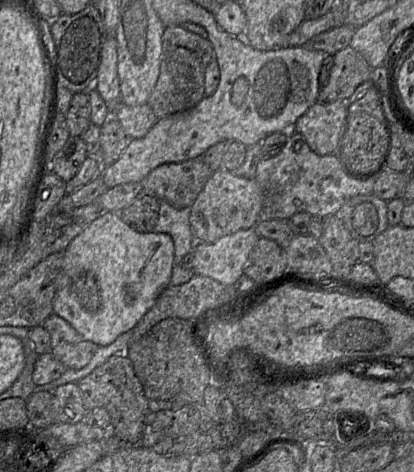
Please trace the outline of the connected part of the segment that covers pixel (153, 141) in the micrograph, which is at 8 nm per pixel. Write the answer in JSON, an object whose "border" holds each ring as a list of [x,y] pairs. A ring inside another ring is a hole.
{"border":[[[212,22],[212,26],[210,26],[209,29],[205,29],[208,40],[211,42],[212,47],[214,49],[214,57],[216,58],[216,61],[218,63],[219,71],[220,71],[220,80],[219,84],[215,90],[215,92],[210,96],[205,96],[200,102],[198,102],[195,106],[192,108],[189,108],[187,110],[169,115],[165,118],[156,119],[155,124],[151,127],[151,129],[147,132],[147,134],[143,138],[138,139],[131,139],[129,140],[129,143],[126,147],[126,149],[123,151],[121,156],[118,160],[116,160],[114,163],[103,166],[101,170],[101,175],[99,176],[103,184],[106,186],[106,190],[109,188],[113,188],[116,185],[119,184],[126,184],[126,183],[138,183],[140,182],[156,167],[164,164],[169,163],[180,163],[181,161],[191,160],[197,157],[201,157],[202,154],[207,151],[208,148],[215,145],[218,142],[221,141],[237,141],[244,144],[246,147],[252,146],[256,143],[261,143],[262,140],[267,137],[268,135],[276,132],[276,131],[290,131],[293,126],[295,125],[297,119],[302,116],[308,108],[310,108],[314,103],[317,102],[319,90],[321,87],[325,86],[330,74],[331,69],[331,56],[326,55],[325,53],[315,50],[311,47],[307,46],[283,46],[279,47],[273,50],[268,51],[262,51],[259,49],[254,48],[252,45],[250,45],[242,36],[234,36],[231,35],[224,30],[222,30],[217,22]],[[238,77],[243,77],[248,82],[248,91],[247,95],[243,101],[243,103],[240,106],[236,106],[232,103],[231,97],[230,97],[230,91],[232,89],[232,85],[235,82],[235,80]]]}

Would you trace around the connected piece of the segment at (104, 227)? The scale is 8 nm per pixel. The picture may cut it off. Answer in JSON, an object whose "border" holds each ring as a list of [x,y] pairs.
{"border":[[[102,212],[79,235],[77,235],[63,251],[63,265],[59,274],[59,290],[53,299],[53,313],[69,323],[85,340],[99,347],[113,343],[122,333],[132,330],[142,317],[152,308],[159,296],[170,285],[174,267],[174,244],[171,237],[165,233],[139,233],[127,225],[117,212]]]}

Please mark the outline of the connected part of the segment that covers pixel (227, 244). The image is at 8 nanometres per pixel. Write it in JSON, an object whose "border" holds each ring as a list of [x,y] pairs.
{"border":[[[255,228],[223,236],[213,243],[197,243],[193,249],[194,274],[233,285],[243,275],[250,253],[259,240]]]}

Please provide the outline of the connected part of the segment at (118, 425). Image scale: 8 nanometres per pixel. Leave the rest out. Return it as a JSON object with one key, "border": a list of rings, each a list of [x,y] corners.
{"border":[[[126,354],[113,355],[105,363],[94,369],[77,383],[87,410],[104,408],[110,416],[110,434],[120,438],[125,444],[140,443],[149,404],[143,386],[137,378],[132,362]]]}

